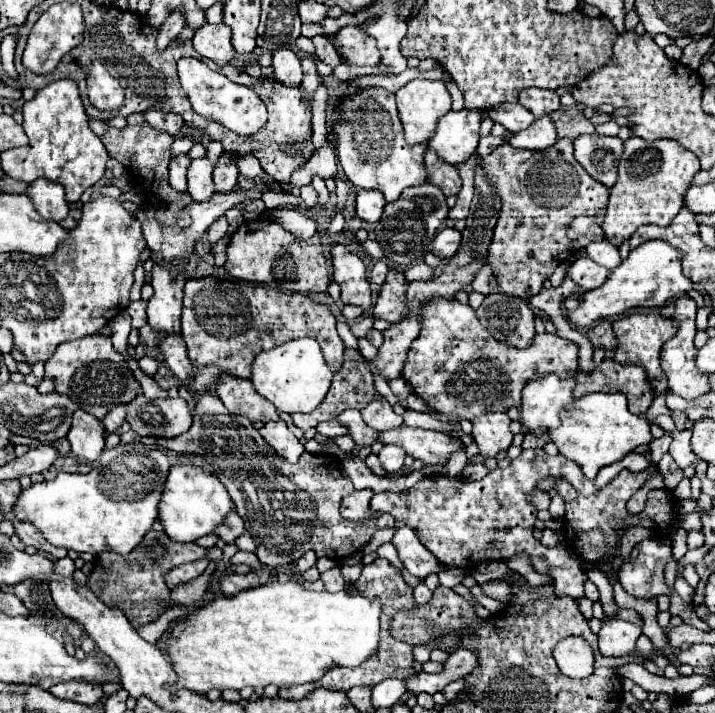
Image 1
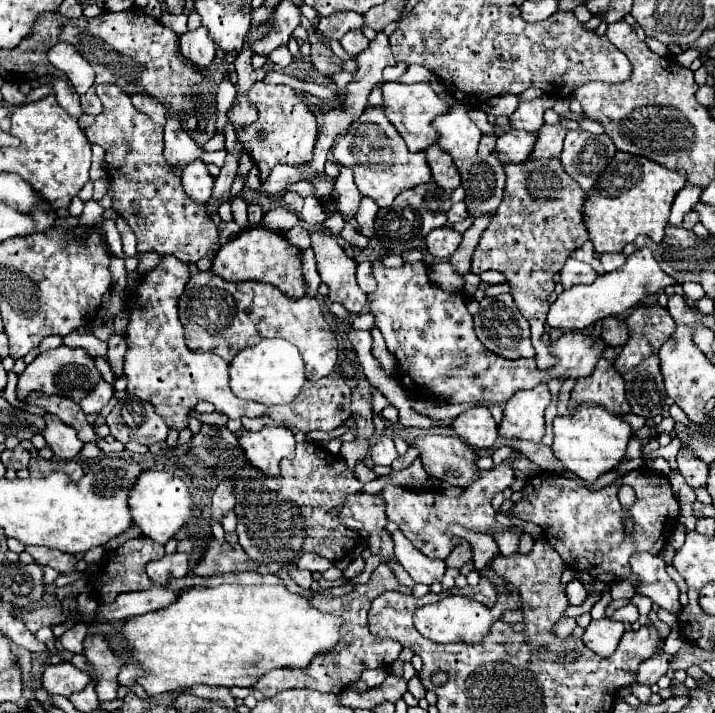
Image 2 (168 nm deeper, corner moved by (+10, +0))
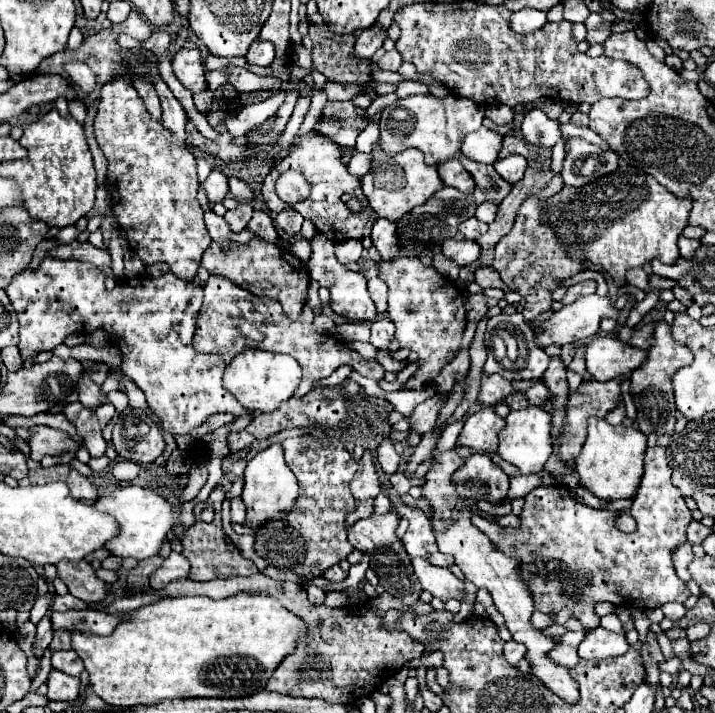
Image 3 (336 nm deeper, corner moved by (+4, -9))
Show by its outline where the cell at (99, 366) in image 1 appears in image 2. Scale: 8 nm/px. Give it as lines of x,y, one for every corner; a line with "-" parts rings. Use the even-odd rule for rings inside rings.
58,346
54,350
46,350
40,356
36,356
36,360
32,364
26,366
26,370
22,374
18,374
18,400
26,402
26,398
32,392
38,394
56,394
56,396
66,396
72,398
74,402
80,402
84,398
84,394
88,394
88,390
92,390
92,386
100,380
102,376
98,374
96,366
94,366
94,358
86,354
86,350
82,348
68,348
68,346

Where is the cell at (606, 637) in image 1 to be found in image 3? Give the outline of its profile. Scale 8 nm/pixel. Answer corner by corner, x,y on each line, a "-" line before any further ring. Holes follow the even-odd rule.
604,627
590,631
578,647
578,655
582,659
612,659
620,657
628,651
628,641
624,633
612,633

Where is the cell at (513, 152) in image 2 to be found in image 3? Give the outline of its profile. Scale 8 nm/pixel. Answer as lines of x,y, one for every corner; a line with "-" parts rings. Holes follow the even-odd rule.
512,153
504,159
498,159
494,163
494,169
500,173
502,179
506,179
508,183
516,183
522,179
524,175
524,169
526,169
526,157
518,155
518,153

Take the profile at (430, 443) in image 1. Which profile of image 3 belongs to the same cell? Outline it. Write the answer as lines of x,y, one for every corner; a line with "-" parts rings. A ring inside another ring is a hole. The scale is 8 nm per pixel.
474,453
464,461
454,473
454,483
460,497
482,499
488,503
502,503
508,491
508,475
482,453

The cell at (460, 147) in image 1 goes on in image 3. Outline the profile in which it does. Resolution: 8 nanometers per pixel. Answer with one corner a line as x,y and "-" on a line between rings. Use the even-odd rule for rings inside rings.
480,127
474,133
468,133
462,139
462,147
460,147
460,155
466,155
470,161
476,163
494,163
500,151
500,143
502,137
486,127

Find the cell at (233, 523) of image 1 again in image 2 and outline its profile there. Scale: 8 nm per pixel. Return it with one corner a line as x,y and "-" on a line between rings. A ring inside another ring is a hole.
226,480
226,482
220,482
212,494
212,520
218,520
222,522
222,516
226,512
230,512
236,504
236,498
234,498
234,490
232,490
232,482

